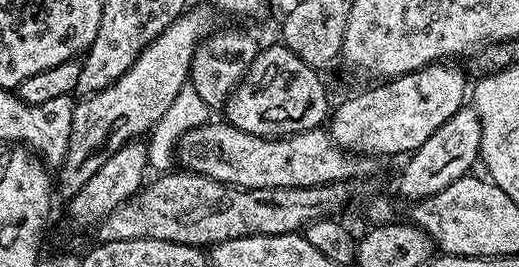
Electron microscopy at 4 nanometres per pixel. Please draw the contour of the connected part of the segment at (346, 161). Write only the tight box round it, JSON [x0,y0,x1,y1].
[175,121,377,187]

